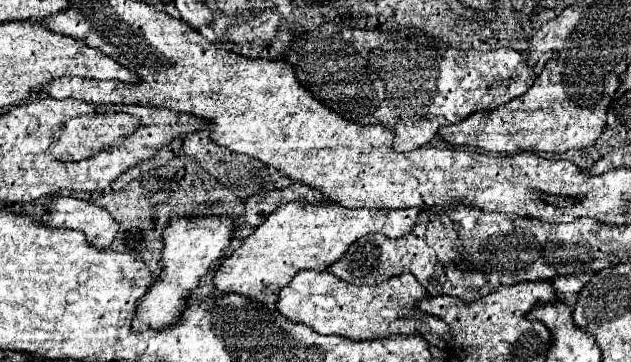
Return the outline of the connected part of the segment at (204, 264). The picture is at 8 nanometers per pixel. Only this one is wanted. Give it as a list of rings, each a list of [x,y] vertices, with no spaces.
[[[208,213],[198,219],[188,219],[172,215],[170,225],[164,229],[164,249],[162,249],[162,275],[152,285],[150,293],[138,303],[138,313],[134,319],[134,329],[162,329],[178,321],[182,307],[186,305],[188,295],[198,285],[200,277],[208,273],[210,265],[220,259],[232,239],[232,221],[228,219],[210,219]]]

